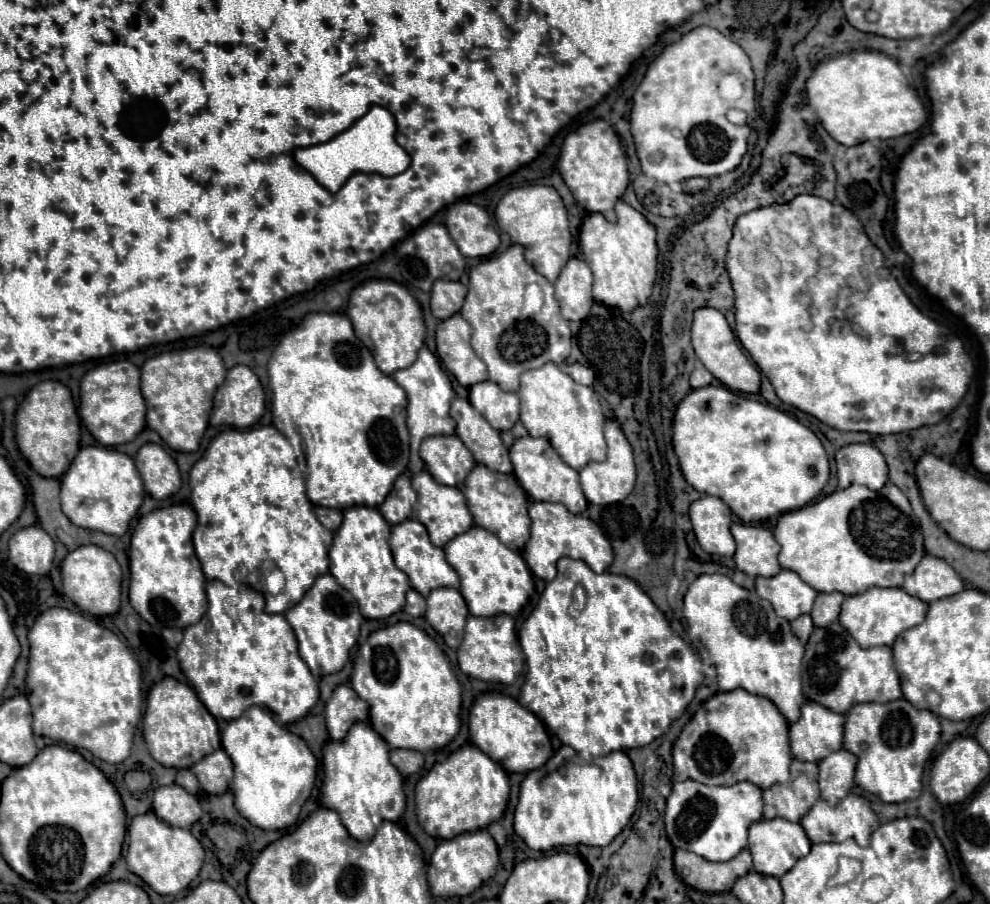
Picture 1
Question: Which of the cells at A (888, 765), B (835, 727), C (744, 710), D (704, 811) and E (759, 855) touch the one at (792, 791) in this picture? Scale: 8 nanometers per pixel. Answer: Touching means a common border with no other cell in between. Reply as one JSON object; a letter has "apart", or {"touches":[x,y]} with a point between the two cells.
{"A":"apart","B":{"touches":[805,760]},"C":{"touches":[781,783]},"D":{"touches":[763,803]},"E":{"touches":[781,818]}}

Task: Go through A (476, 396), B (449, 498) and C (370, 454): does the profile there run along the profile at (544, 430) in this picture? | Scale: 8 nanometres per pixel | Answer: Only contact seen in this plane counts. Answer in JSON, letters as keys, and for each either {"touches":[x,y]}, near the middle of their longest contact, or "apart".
{"A":{"touches":[519,405]},"B":"apart","C":"apart"}

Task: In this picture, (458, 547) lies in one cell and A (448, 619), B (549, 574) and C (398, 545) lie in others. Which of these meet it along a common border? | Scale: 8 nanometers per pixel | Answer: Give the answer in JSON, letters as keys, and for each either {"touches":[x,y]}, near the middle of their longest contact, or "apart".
{"A":{"touches":[464,600]},"B":{"touches":[528,566]},"C":{"touches":[452,567]}}

